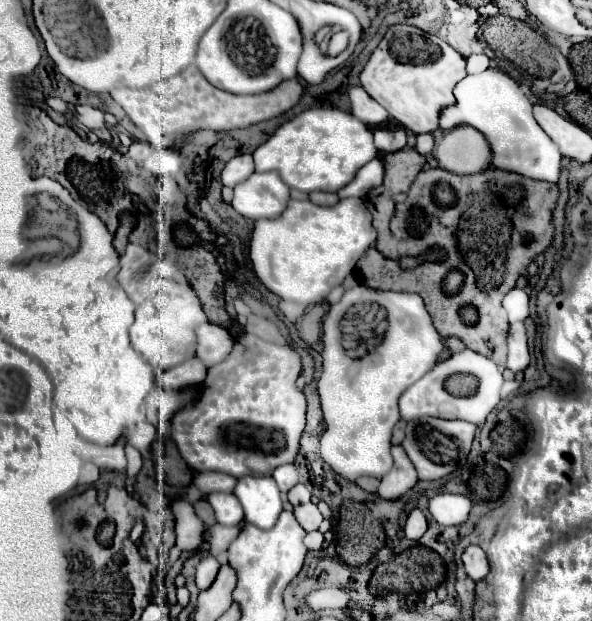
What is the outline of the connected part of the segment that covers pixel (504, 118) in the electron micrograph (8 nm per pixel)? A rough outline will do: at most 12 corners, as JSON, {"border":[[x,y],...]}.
{"border":[[465,76],[441,128],[469,124],[493,166],[555,184],[561,156],[517,82]]}

